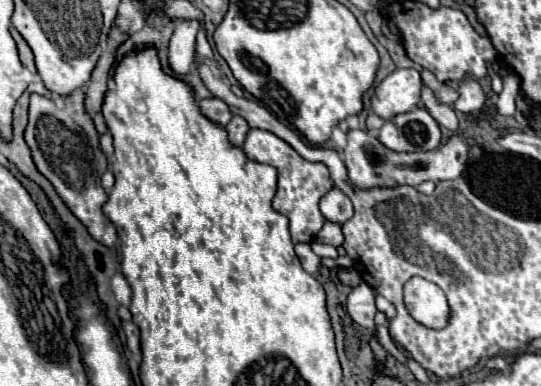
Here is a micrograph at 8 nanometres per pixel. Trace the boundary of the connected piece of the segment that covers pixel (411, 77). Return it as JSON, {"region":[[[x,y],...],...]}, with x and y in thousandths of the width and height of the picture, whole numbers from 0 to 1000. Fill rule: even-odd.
{"region":[[[730,179],[697,220],[686,256],[689,288],[708,308],[752,293],[774,267],[778,225],[782,210],[771,179]]]}

